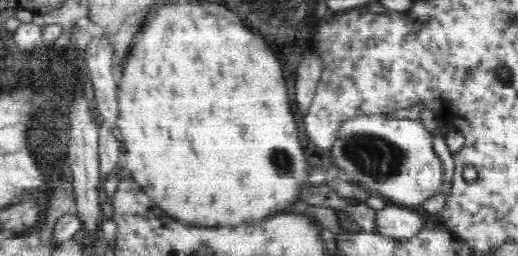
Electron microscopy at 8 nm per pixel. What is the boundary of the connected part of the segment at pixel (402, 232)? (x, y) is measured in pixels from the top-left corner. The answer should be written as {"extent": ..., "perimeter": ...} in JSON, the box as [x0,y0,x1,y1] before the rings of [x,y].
{"extent":[374,203,425,240],"perimeter":[[[388,203],[377,211],[374,218],[374,231],[395,240],[408,240],[423,229],[425,221],[417,211],[407,206]]]}

